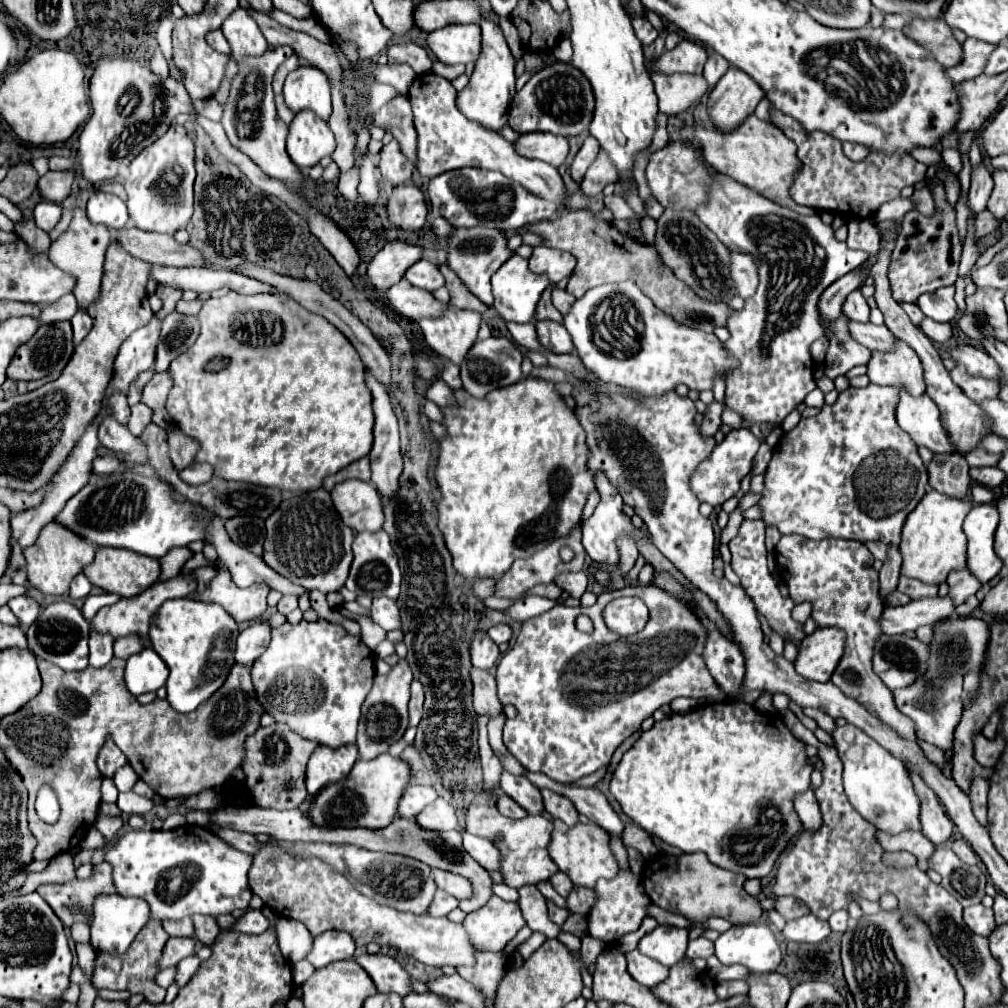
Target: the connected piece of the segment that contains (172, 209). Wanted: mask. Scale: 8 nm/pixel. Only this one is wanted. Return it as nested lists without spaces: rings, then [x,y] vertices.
[[[170,125],[166,135],[146,147],[130,165],[130,177],[124,187],[128,193],[128,211],[132,223],[142,231],[174,235],[192,217],[194,201],[194,141],[182,125]]]

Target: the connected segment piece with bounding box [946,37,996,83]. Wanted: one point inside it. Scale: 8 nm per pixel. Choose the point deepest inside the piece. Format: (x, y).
(975, 52)

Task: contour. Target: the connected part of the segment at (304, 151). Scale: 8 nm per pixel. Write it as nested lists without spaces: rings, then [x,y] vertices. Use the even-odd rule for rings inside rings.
[[[298,111],[288,129],[286,151],[300,169],[320,163],[320,159],[328,157],[336,147],[330,127],[318,119],[314,111]]]

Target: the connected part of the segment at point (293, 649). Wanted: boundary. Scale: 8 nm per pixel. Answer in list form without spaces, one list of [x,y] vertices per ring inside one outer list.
[[[318,619],[272,629],[268,649],[252,665],[252,683],[262,709],[304,739],[328,747],[356,741],[360,705],[374,683],[374,655],[342,625]]]

